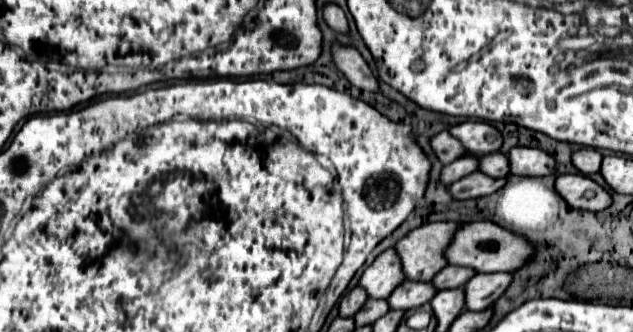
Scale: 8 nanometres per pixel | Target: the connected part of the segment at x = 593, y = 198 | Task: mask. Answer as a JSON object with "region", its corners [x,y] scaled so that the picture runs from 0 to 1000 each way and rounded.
{"region":[[[891,524],[878,542],[878,578],[910,633],[948,639],[967,614],[967,590],[938,542],[919,524]]]}

